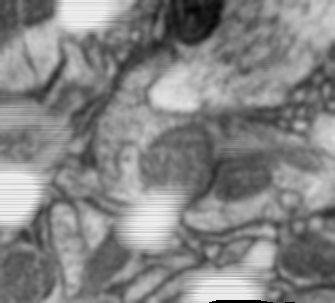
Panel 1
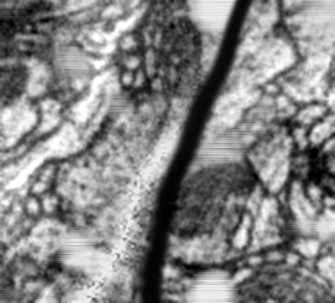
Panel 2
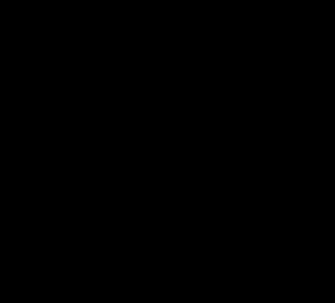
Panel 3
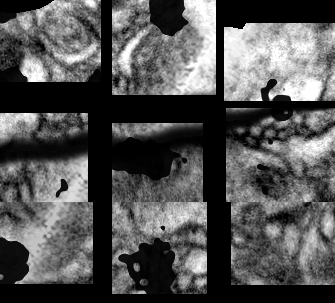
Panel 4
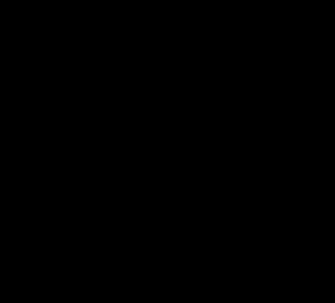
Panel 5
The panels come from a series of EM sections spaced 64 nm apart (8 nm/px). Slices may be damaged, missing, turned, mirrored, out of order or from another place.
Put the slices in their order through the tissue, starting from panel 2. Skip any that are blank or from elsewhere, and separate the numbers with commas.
2, 1, 4

